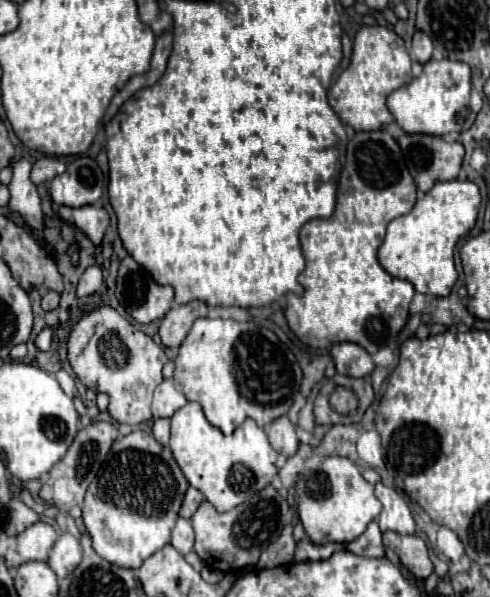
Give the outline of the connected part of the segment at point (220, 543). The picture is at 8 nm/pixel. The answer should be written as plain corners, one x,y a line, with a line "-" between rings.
273,486
263,488
249,502
243,502
223,514
217,512
209,502
201,502
191,518
195,530
195,552
209,568
221,572
231,572
249,564
257,564
261,552
267,550
267,546
281,536
287,512
287,498
281,496

